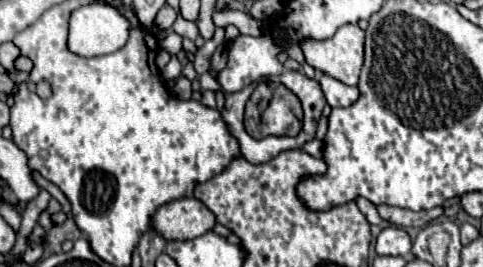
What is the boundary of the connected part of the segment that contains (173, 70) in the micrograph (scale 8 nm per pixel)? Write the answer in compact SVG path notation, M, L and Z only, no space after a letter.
M172 55L169 64L167 64L167 66L163 68L163 72L161 72L161 74L163 74L163 80L165 80L165 82L169 82L169 80L177 80L177 78L181 76L181 70L183 70L183 68L181 68L179 60L175 55Z

